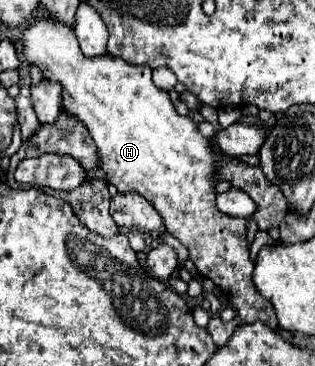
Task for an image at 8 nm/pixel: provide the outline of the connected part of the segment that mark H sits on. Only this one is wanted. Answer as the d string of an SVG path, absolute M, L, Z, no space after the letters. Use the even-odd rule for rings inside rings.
M38 17L34 25L30 25L22 37L22 55L30 65L40 67L42 77L48 81L56 81L62 85L62 105L64 111L68 111L72 117L84 123L84 127L90 131L98 153L102 157L102 171L112 181L112 185L120 193L140 193L146 201L152 203L152 207L160 213L164 227L170 235L174 235L182 245L188 247L190 259L194 261L198 273L202 277L208 277L216 283L216 287L226 295L230 305L238 311L240 319L244 323L262 321L270 329L278 329L278 321L274 317L274 309L270 301L266 301L258 289L252 283L252 269L254 263L250 259L250 245L246 241L246 223L250 219L234 219L218 211L216 207L216 193L210 183L212 173L218 169L220 179L232 181L234 187L246 191L258 205L258 211L254 213L254 221L258 223L260 231L268 231L272 227L278 227L288 211L288 201L282 195L282 191L272 185L260 167L248 167L236 159L222 159L210 145L208 137L202 137L198 133L198 125L190 117L180 117L168 97L166 91L160 91L152 81L152 69L148 65L128 65L120 57L84 57L76 35L68 25L62 25L62 21L54 21L52 17Z

